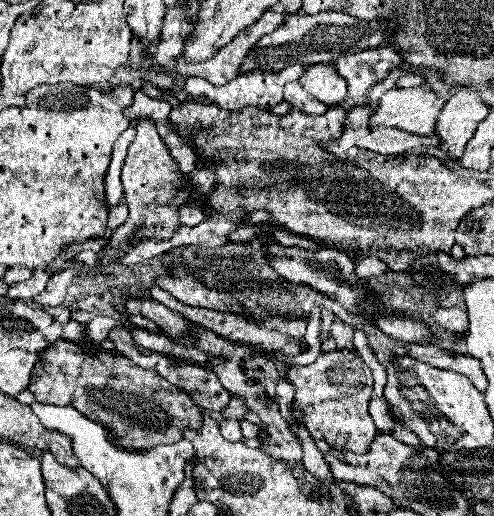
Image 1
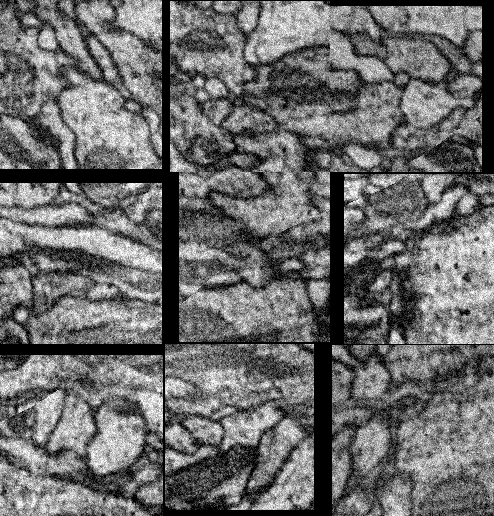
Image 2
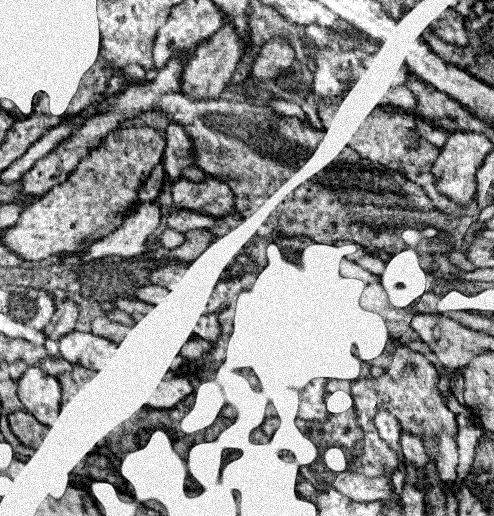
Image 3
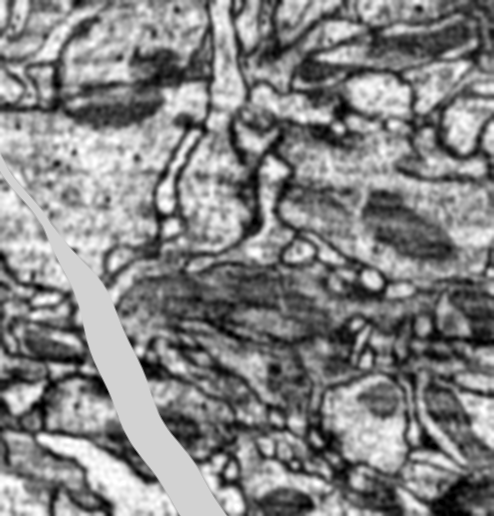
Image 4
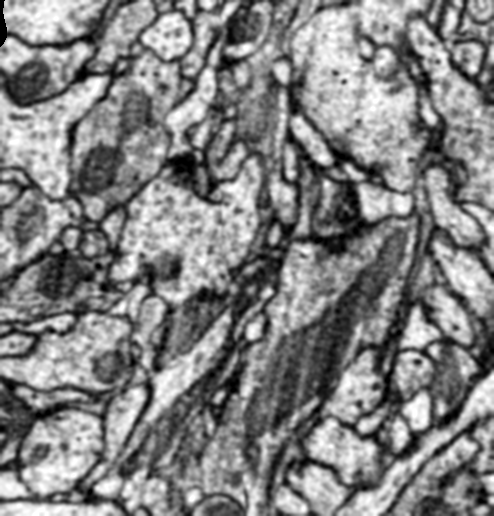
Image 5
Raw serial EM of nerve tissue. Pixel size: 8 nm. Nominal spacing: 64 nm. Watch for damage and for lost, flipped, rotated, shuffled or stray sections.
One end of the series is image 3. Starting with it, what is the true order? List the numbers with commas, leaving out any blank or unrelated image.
3, 5, 2, 1, 4

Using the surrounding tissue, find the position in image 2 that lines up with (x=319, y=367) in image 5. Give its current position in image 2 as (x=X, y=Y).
(x=173, y=354)

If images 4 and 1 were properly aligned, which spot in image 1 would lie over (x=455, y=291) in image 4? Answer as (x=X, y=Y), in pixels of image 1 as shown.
(x=421, y=265)

